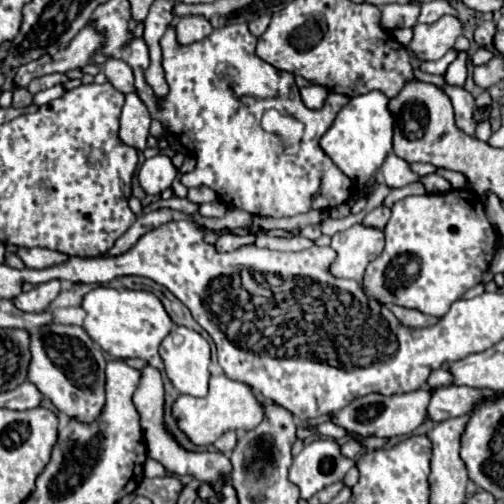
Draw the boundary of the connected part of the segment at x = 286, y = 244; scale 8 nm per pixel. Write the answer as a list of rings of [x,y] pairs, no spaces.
[[[257,236],[255,242],[259,248],[269,250],[285,250],[285,252],[299,252],[305,248],[311,248],[315,242],[305,236],[293,236],[293,238],[275,238],[275,236]]]

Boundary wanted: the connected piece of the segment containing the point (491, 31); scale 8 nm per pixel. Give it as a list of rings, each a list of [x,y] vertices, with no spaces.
[[[483,22],[477,30],[475,30],[475,42],[483,48],[491,48],[493,46],[493,36],[495,36],[495,22]]]

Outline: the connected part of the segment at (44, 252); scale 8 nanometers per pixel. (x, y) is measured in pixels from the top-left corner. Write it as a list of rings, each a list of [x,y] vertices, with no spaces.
[[[19,248],[17,256],[25,262],[27,268],[49,268],[51,264],[61,264],[67,260],[61,252],[51,252],[47,248]]]

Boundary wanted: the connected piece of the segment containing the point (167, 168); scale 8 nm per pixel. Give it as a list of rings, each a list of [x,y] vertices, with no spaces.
[[[159,154],[143,162],[139,170],[139,182],[147,194],[155,196],[173,184],[173,180],[177,178],[177,172],[179,170],[173,166],[171,158],[165,154]]]

